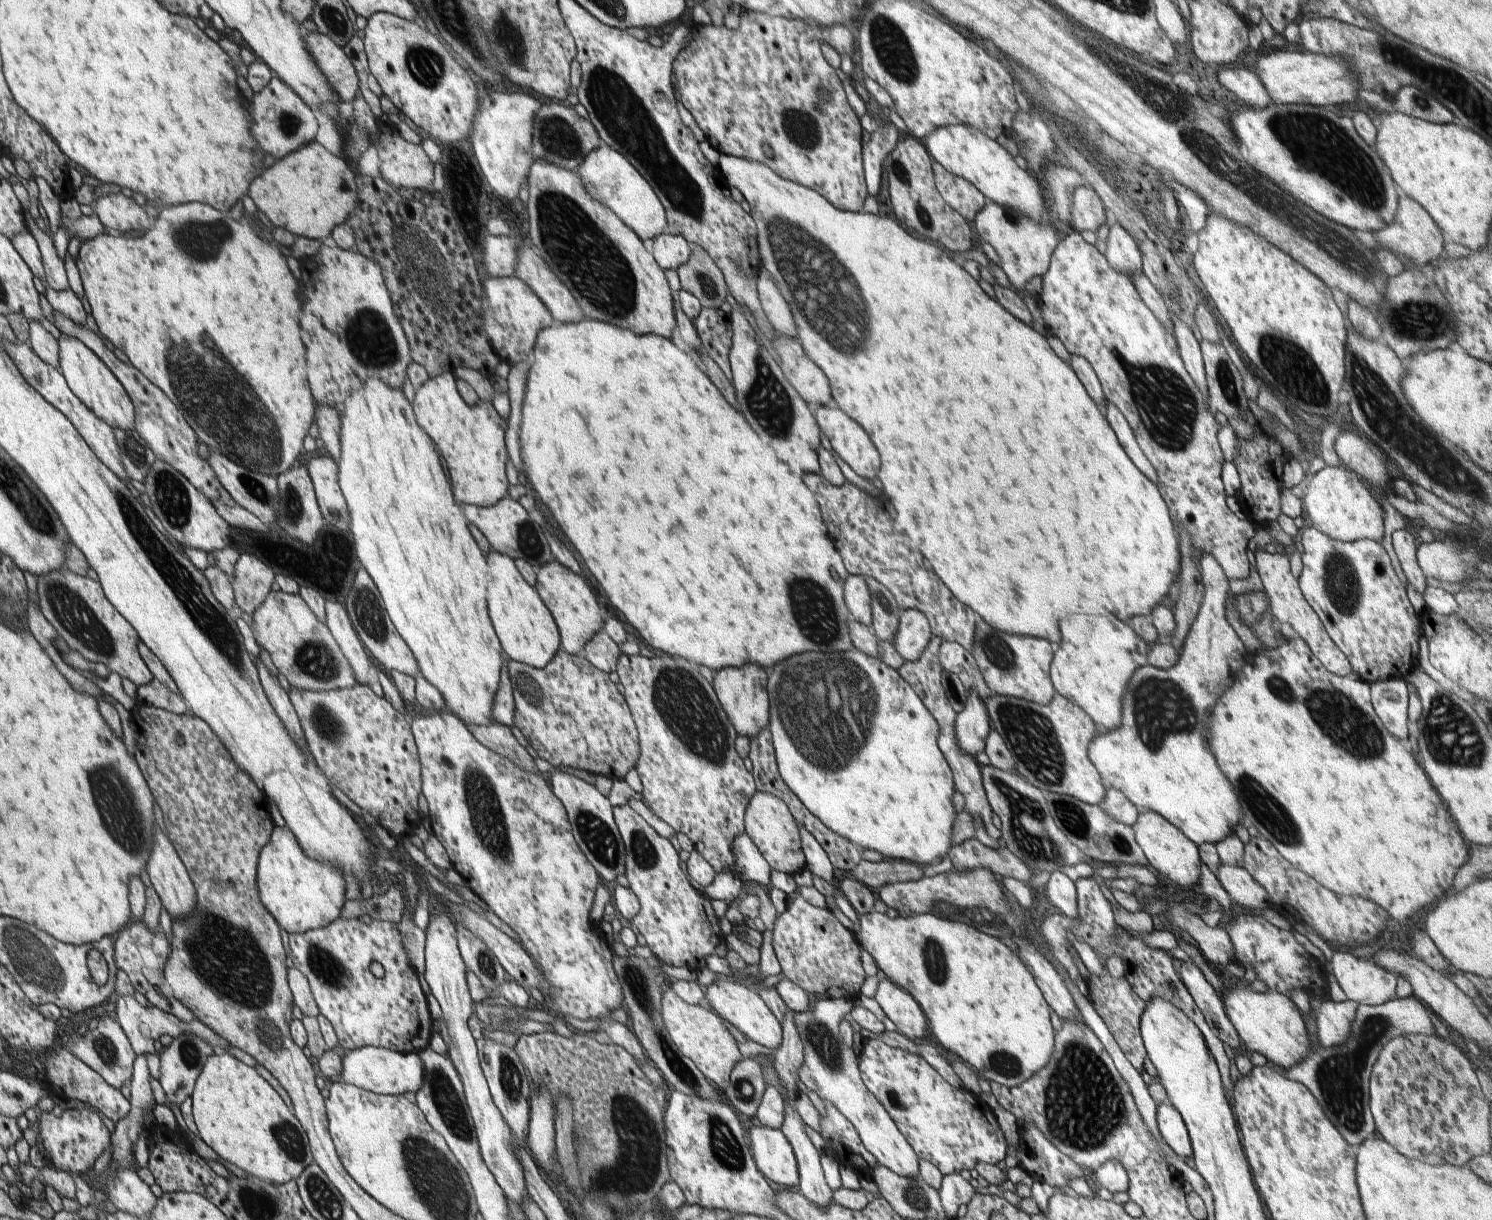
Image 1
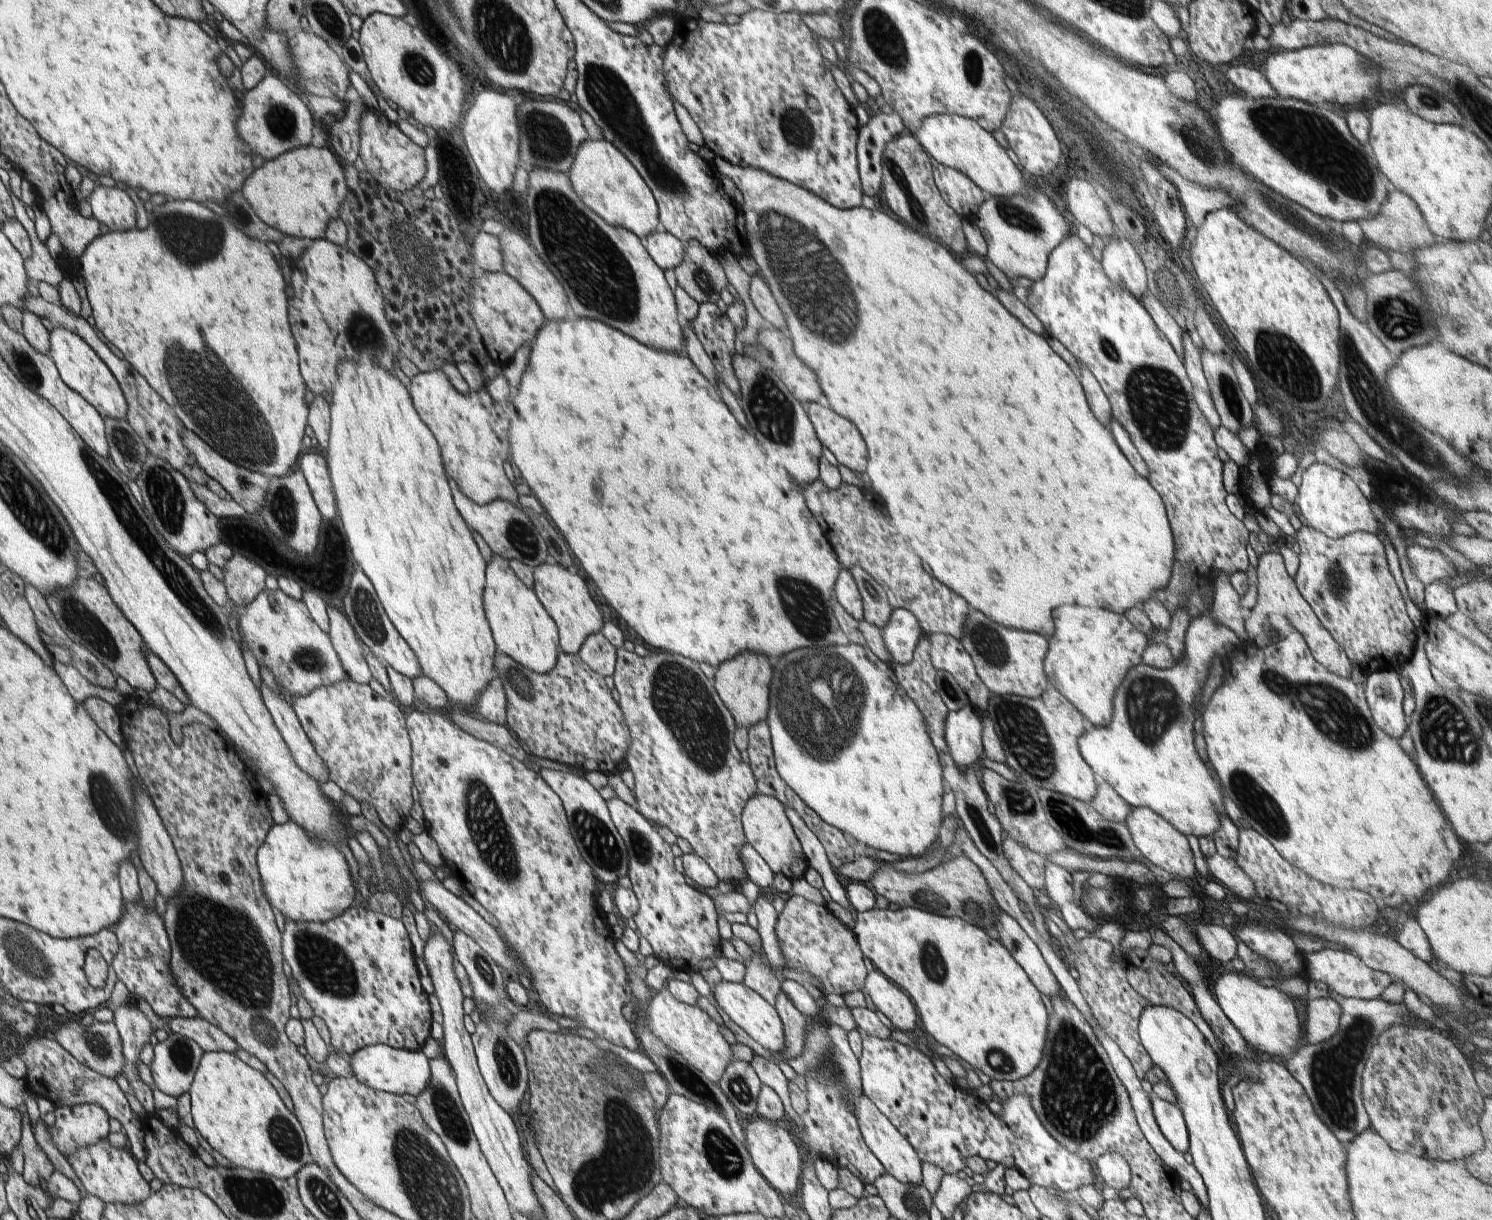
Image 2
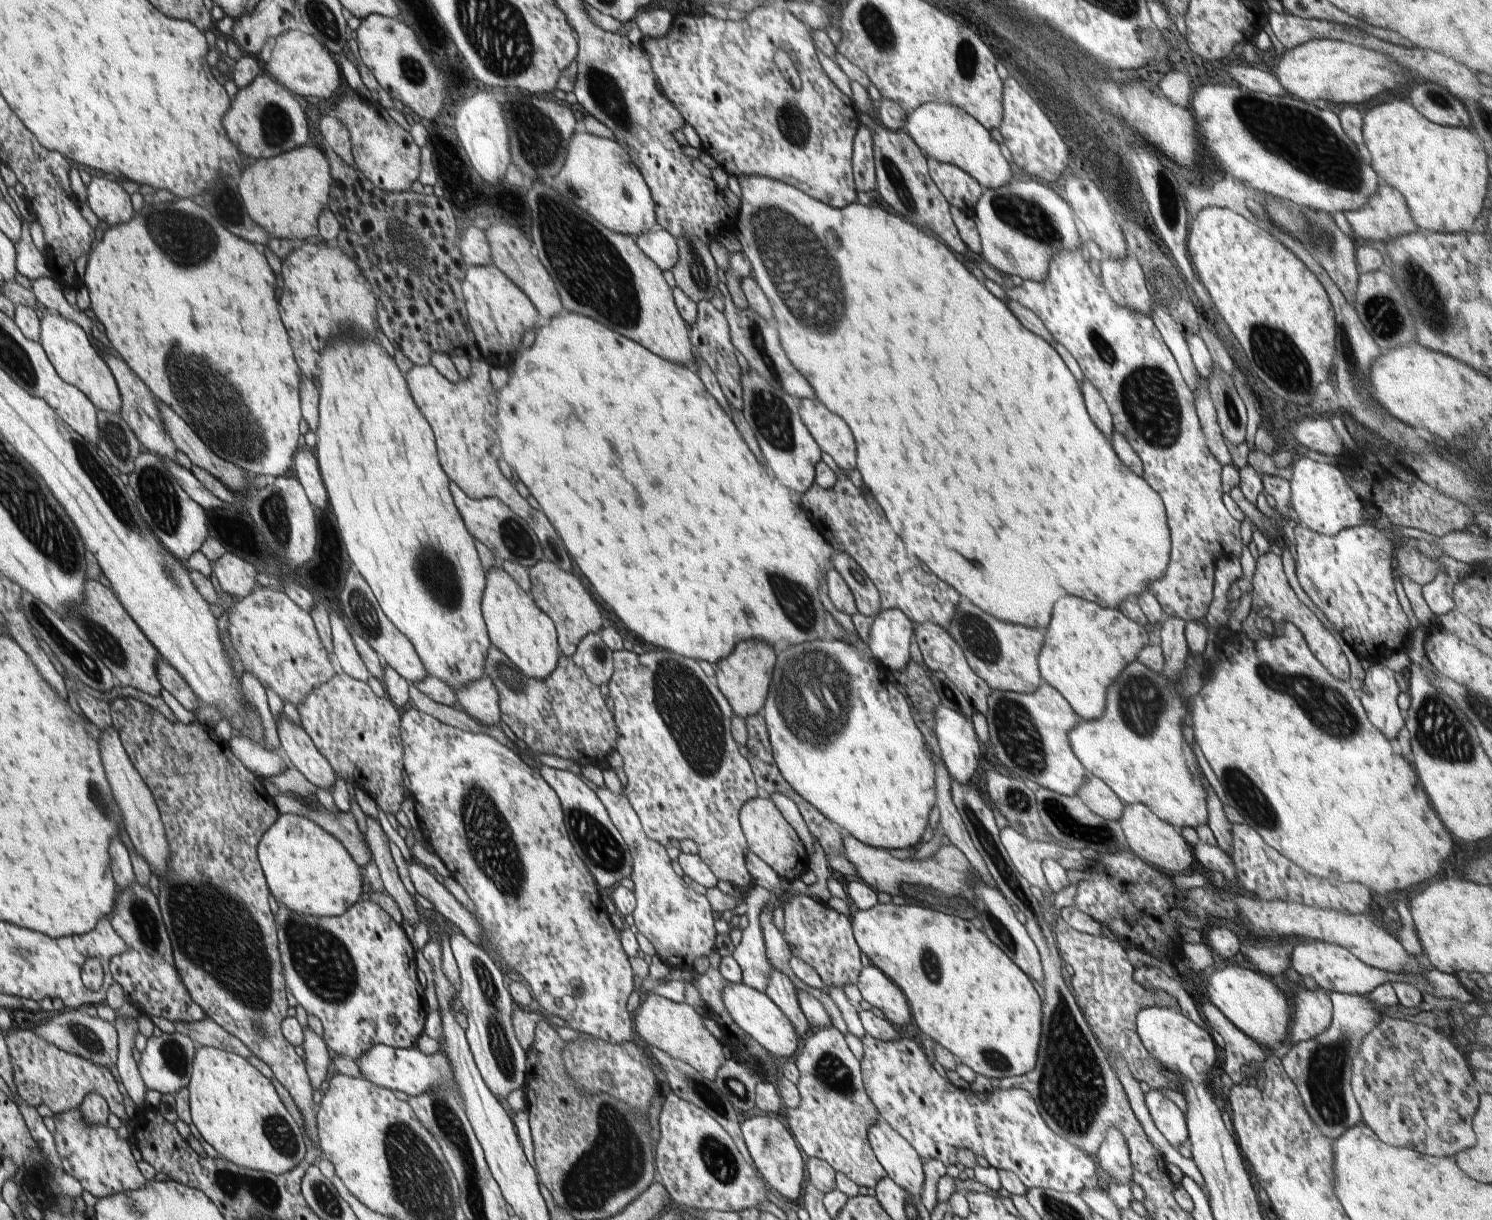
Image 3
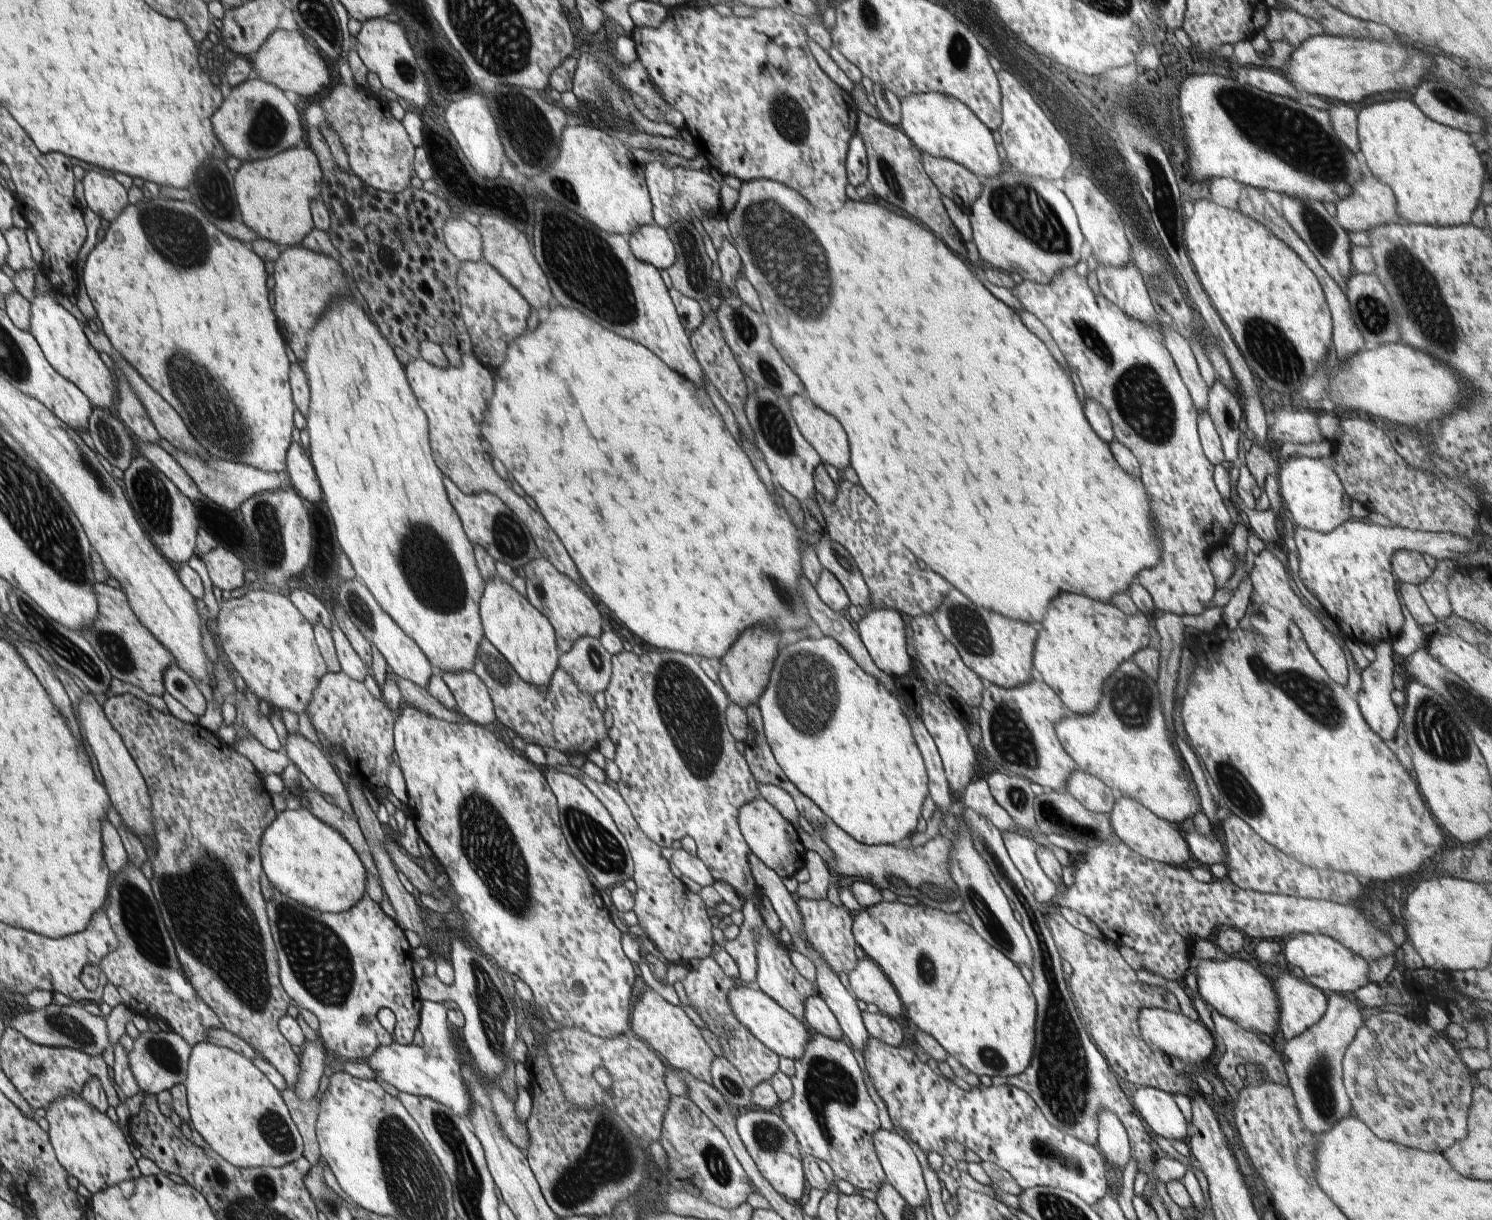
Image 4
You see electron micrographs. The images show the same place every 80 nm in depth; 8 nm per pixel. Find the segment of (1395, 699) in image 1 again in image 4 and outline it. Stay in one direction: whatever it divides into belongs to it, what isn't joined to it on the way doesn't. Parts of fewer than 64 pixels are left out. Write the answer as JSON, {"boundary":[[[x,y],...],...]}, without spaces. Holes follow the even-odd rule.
{"boundary":[[[1380,640],[1372,644],[1376,655],[1374,662],[1370,662],[1367,668],[1362,670],[1362,687],[1358,692],[1358,706],[1360,712],[1369,728],[1372,728],[1384,742],[1395,739],[1396,730],[1400,726],[1398,707],[1392,701],[1392,691],[1395,690],[1392,682],[1394,671],[1399,669],[1397,661],[1394,660],[1393,646],[1390,640]]]}

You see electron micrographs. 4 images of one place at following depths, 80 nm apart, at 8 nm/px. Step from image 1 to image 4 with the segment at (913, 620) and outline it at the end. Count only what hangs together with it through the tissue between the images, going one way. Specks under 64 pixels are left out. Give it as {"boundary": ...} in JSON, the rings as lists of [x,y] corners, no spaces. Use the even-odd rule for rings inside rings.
{"boundary":[[[873,607],[866,610],[865,616],[858,622],[858,636],[866,646],[872,661],[896,681],[908,674],[912,666],[912,660],[907,652],[905,621],[905,617],[896,610]]]}

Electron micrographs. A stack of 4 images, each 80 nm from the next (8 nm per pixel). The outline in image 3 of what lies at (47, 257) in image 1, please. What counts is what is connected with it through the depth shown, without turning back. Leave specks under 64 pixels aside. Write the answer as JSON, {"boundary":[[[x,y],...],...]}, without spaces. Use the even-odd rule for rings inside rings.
{"boundary":[[[21,221],[20,242],[13,242],[17,250],[17,269],[22,276],[30,281],[37,278],[51,278],[52,272],[48,268],[48,260],[44,252],[40,252],[30,236],[30,223]]]}

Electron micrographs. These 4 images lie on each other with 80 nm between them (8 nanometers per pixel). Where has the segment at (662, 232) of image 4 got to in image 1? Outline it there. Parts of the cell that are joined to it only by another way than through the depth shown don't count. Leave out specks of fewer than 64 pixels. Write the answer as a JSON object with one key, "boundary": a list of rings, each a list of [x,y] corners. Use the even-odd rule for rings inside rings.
{"boundary":[[[663,233],[654,239],[654,258],[661,268],[678,269],[690,259],[689,242],[684,237]]]}

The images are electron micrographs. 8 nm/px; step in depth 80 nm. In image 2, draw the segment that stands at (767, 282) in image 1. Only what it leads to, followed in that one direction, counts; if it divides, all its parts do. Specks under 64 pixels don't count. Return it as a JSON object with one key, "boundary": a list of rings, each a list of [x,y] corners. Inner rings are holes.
{"boundary":[[[757,273],[752,276],[749,284],[749,296],[756,310],[765,321],[769,322],[777,330],[786,332],[786,318],[782,316],[782,310],[778,308],[778,302],[774,300],[768,284]]]}

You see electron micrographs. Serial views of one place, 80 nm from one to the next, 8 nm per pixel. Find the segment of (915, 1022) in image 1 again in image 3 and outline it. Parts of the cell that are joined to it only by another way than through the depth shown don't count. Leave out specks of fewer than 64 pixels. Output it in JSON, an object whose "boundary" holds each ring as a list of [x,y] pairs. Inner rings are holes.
{"boundary":[[[872,963],[860,970],[856,986],[864,1005],[881,1010],[892,1025],[906,1026],[912,1020],[910,1006],[902,990]]]}

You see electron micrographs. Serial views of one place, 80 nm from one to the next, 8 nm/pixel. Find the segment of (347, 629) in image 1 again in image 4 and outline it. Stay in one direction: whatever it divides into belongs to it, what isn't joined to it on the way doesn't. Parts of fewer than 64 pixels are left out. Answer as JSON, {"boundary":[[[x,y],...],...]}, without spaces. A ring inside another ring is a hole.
{"boundary":[[[333,620],[333,627],[330,630],[341,672],[358,682],[363,682],[371,674],[370,669],[365,666],[360,656],[354,651],[336,621]]]}

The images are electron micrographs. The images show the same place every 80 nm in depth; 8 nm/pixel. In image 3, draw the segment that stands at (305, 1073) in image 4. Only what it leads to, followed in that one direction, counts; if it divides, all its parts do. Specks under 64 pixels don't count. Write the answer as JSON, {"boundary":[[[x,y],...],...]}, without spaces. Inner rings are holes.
{"boundary":[[[309,1026],[303,1028],[303,1034],[303,1047],[306,1050],[306,1068],[309,1068],[312,1086],[319,1090],[325,1087],[326,1076],[332,1070],[330,1052],[328,1052],[322,1036],[311,1030]]]}

